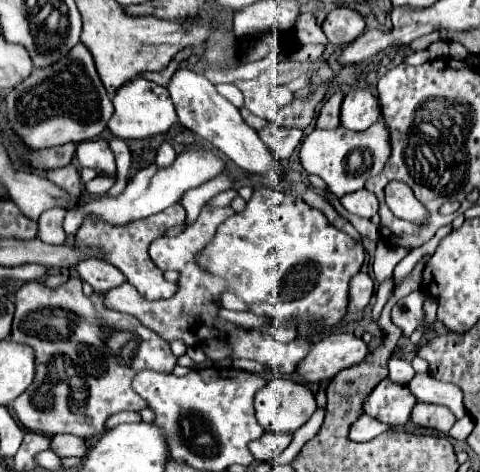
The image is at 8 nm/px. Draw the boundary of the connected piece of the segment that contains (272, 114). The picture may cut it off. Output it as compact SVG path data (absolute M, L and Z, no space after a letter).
M236 81L236 85L244 93L244 103L254 115L264 117L264 119L268 119L272 123L278 123L278 125L286 125L286 127L304 129L314 119L316 105L324 99L324 91L316 91L308 101L294 99L290 105L284 105L284 107L278 107L278 105L274 107L272 105L270 107L270 103L262 103L262 101L258 101L258 97L254 97L252 81Z

